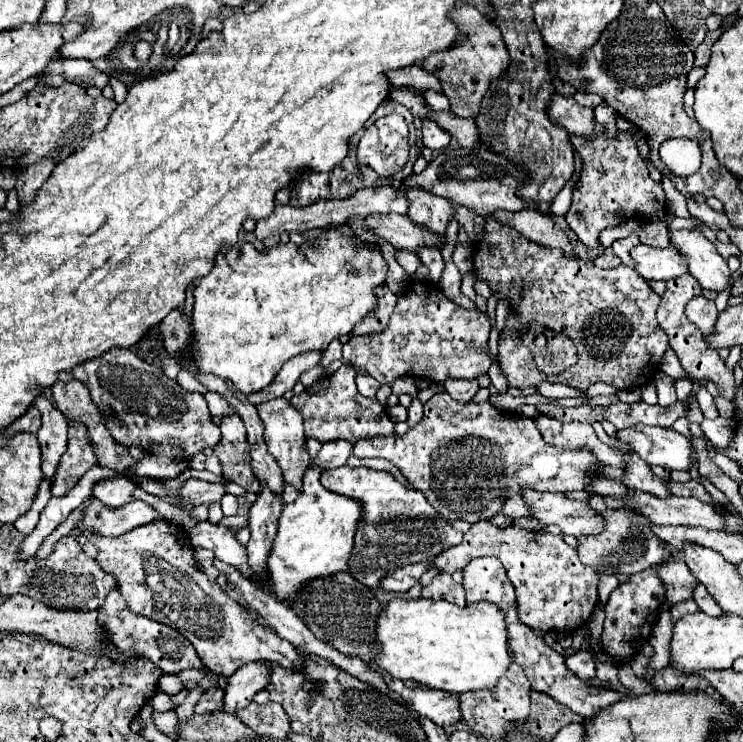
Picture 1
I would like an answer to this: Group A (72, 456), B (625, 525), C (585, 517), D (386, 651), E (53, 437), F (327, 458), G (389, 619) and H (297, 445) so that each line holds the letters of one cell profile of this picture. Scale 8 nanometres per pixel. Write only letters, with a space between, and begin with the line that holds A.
A
B
C
D G
E
F
H

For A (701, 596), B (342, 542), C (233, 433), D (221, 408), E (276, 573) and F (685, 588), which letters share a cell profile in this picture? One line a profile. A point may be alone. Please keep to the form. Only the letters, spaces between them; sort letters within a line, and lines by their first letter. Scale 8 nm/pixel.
A
B E
C
D
F

